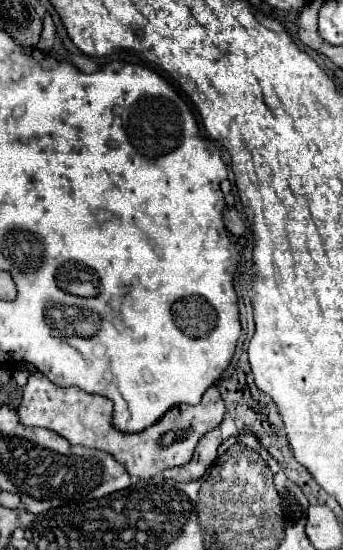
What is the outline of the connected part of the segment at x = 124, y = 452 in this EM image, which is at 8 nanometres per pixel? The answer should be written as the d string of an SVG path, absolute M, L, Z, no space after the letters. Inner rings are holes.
M33 371L31 377L27 379L27 385L23 387L21 405L17 407L21 425L43 427L43 429L55 431L57 435L65 437L73 445L85 445L91 449L107 451L121 465L125 465L131 477L151 479L153 475L159 475L169 467L181 467L189 463L197 447L197 441L211 429L219 427L225 415L225 405L219 395L219 389L209 387L199 405L195 407L177 405L169 409L155 425L139 433L119 433L111 425L111 413L113 413L113 403L107 397L89 395L77 387L65 389L65 387L53 385L53 381L49 381L39 371Z

